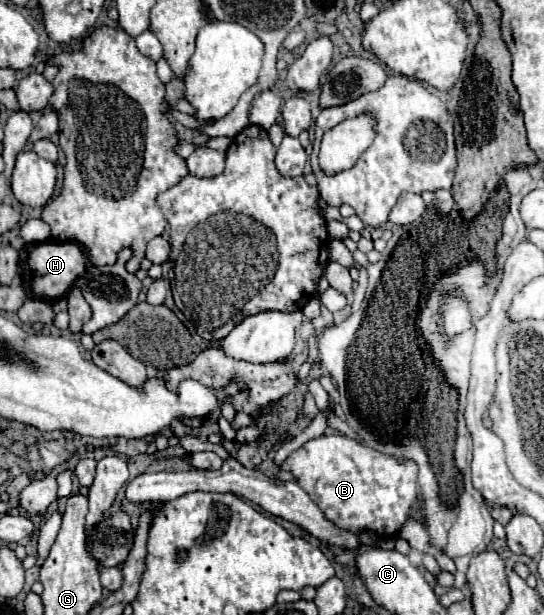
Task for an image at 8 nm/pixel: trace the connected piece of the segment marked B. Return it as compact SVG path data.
M342 434L308 440L284 460L282 468L298 478L298 484L322 506L330 522L358 532L374 530L380 536L394 536L410 518L410 508L418 498L414 462L398 462Z

